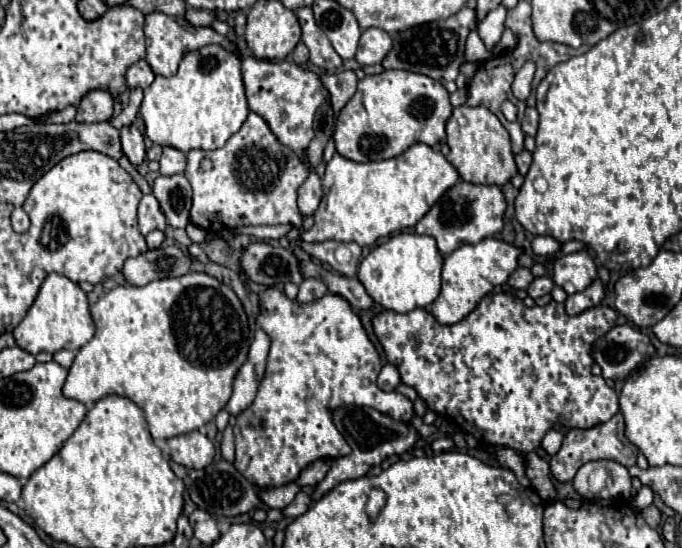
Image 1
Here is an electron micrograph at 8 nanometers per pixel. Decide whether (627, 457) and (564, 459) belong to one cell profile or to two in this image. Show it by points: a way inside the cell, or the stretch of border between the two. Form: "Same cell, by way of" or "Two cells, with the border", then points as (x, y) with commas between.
Same cell, by way of (600, 451), (581, 446), (575, 459)

